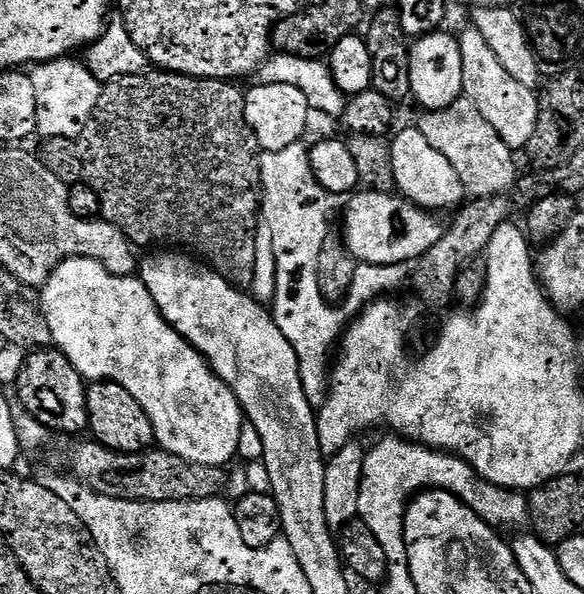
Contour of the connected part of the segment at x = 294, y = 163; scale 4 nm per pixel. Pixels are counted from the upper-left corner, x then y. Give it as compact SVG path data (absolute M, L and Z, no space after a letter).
M298 142L295 143L281 151L262 151L259 157L259 171L261 172L262 184L260 186L261 191L261 201L260 201L260 215L261 220L258 228L255 230L255 235L257 236L256 243L256 259L254 260L254 272L253 272L253 284L250 288L250 293L252 298L256 302L259 302L263 305L271 304L272 318L277 324L277 328L281 329L281 332L285 335L285 340L288 340L289 344L292 344L293 350L297 352L299 371L302 372L302 384L305 388L306 399L309 400L311 406L319 407L323 403L323 399L326 398L326 392L329 388L329 367L331 364L331 359L329 356L333 354L333 349L336 347L336 344L340 341L340 338L343 336L346 331L347 326L355 320L362 313L364 307L371 305L377 299L384 297L388 291L395 291L404 281L408 281L410 277L411 270L410 267L403 263L401 265L369 265L367 263L360 263L356 265L353 284L350 285L350 290L346 294L345 298L340 303L329 303L324 299L324 294L320 290L320 274L317 272L318 269L318 257L321 254L321 245L324 243L325 236L329 232L329 227L327 216L331 210L329 201L331 201L330 194L327 193L327 190L321 188L319 184L316 183L315 177L312 174L311 168L311 157L308 147L304 143Z

